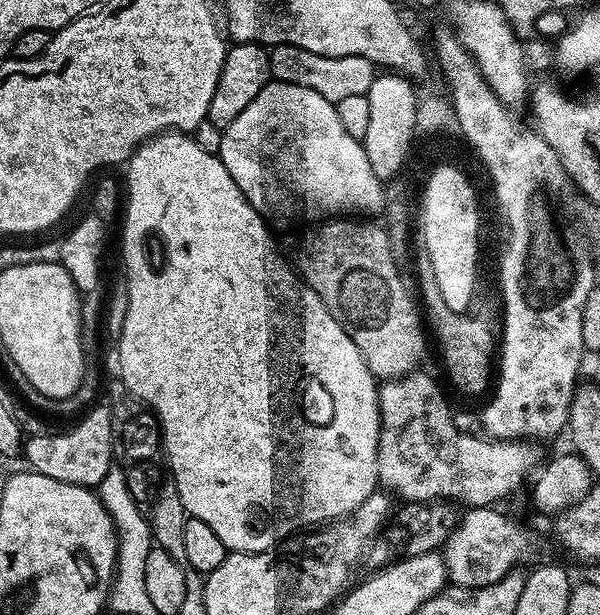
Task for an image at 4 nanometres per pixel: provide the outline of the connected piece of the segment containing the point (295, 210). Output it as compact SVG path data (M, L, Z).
M273 80L255 94L247 110L224 128L220 136L219 155L223 166L227 166L247 202L251 202L254 210L274 229L328 222L334 218L373 218L376 212L386 211L387 192L383 181L371 170L364 143L343 130L336 104L323 98L323 94L315 94L315 90L307 90L307 86Z

